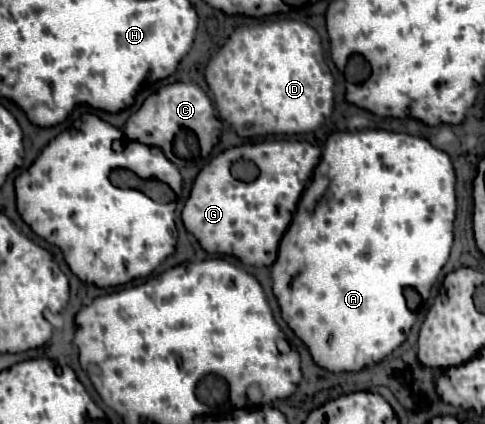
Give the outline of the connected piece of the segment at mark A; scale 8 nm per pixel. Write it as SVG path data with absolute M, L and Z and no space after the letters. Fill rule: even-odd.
M382 129L362 130L354 134L336 132L328 138L322 158L318 166L314 168L314 182L310 182L310 186L306 188L306 194L302 194L298 202L298 210L294 212L294 218L280 242L278 258L272 266L272 292L278 300L280 314L284 322L290 326L290 330L306 344L312 360L320 368L326 368L330 372L358 372L380 362L406 340L406 334L410 332L417 315L406 308L402 290L404 288L418 290L424 302L427 302L431 296L432 284L438 278L442 266L446 264L450 248L452 248L452 226L454 226L454 216L456 216L454 182L456 182L454 168L448 154L442 150L436 150L426 138L408 136L400 132L386 132ZM326 190L332 192L330 196L334 196L334 200L328 200L328 194L324 194Z

